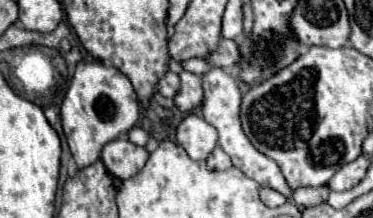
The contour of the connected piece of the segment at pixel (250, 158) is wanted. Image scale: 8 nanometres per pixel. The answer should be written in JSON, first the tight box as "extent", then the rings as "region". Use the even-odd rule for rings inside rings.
{"extent":[202,67,292,197],"region":[[[212,67],[208,73],[204,73],[204,103],[202,103],[202,111],[204,111],[204,119],[212,127],[216,127],[218,143],[232,157],[232,165],[236,169],[240,169],[246,177],[254,179],[260,189],[262,187],[270,187],[270,189],[282,193],[284,197],[292,195],[292,191],[288,189],[288,185],[284,181],[284,175],[280,173],[276,161],[272,161],[270,157],[264,157],[264,153],[260,153],[250,143],[246,133],[242,131],[242,125],[240,125],[240,89],[238,89],[236,79],[232,77],[232,73],[228,73],[224,69],[216,69],[216,67]]]}

